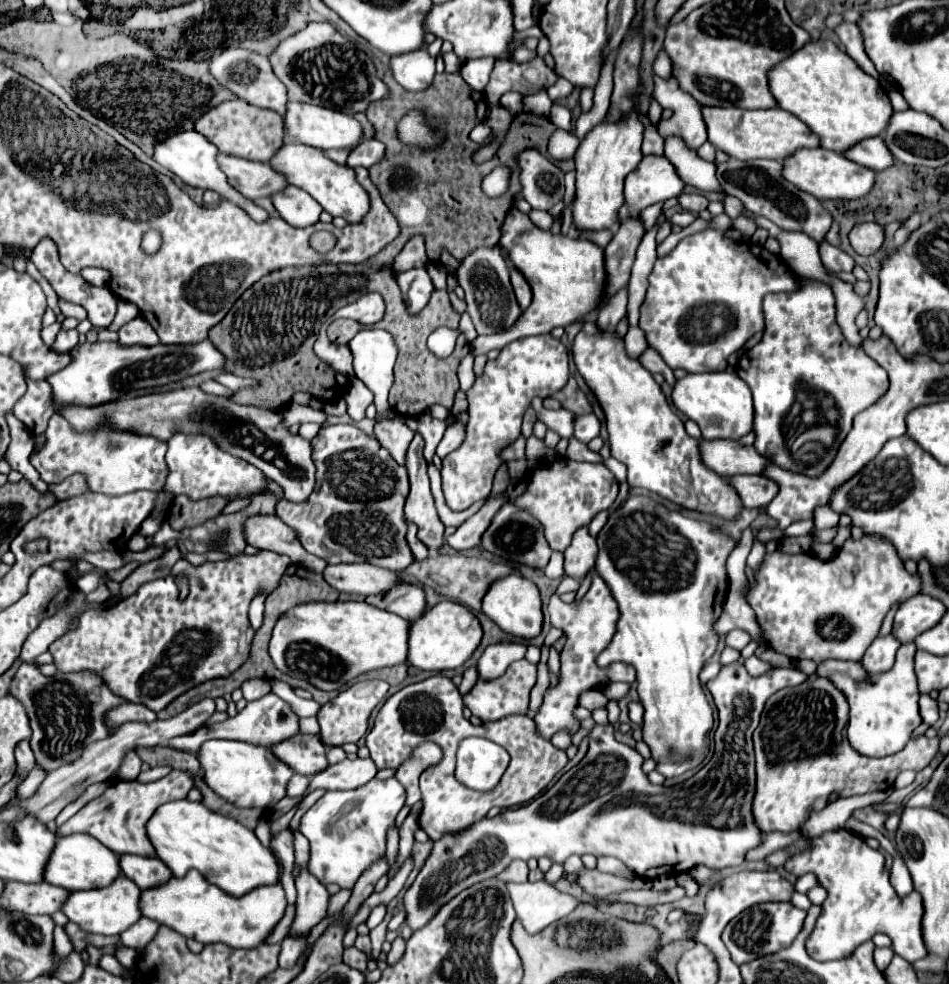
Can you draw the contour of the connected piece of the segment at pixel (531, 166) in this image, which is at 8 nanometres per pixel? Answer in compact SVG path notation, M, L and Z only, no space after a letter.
M525 149L517 155L521 197L533 207L549 211L565 195L565 173L543 157L537 149Z

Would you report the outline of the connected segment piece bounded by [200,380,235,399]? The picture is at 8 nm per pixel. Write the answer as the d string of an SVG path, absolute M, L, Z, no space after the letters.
M213 380L203 382L200 385L200 389L206 393L216 394L219 396L226 397L228 399L232 399L235 395L234 391L227 389L227 387L225 387Z

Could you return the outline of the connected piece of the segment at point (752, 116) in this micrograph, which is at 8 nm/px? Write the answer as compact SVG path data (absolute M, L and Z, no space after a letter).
M701 107L707 125L707 139L715 149L725 151L735 159L775 159L783 161L793 151L803 147L819 147L819 137L797 117L785 113L781 107L747 111L739 107Z

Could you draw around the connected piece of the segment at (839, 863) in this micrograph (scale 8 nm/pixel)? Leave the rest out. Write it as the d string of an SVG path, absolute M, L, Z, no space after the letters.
M835 829L811 839L805 851L793 853L785 861L783 867L789 873L815 873L817 883L827 889L827 899L821 903L821 915L815 929L807 937L807 953L817 961L849 957L857 945L871 939L875 933L885 933L891 937L893 951L905 961L927 957L927 947L923 945L921 933L923 903L919 893L911 891L907 897L899 897L889 883L885 857L863 845L863 837L847 829Z

